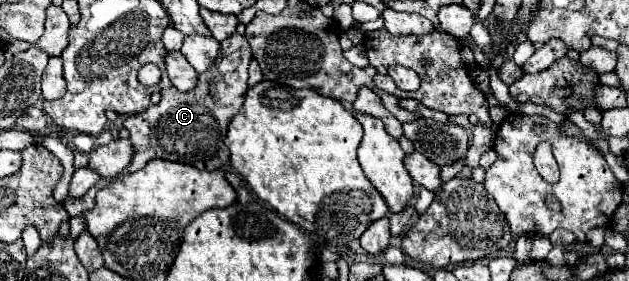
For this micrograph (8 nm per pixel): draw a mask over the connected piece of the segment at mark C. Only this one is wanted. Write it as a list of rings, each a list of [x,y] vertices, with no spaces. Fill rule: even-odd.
[[[233,32],[233,36],[221,42],[221,50],[213,66],[199,74],[197,88],[193,92],[177,92],[169,86],[161,90],[161,102],[149,106],[145,112],[129,116],[125,128],[131,134],[135,146],[135,156],[123,174],[141,170],[149,160],[163,158],[173,162],[191,164],[199,170],[217,170],[229,160],[229,150],[223,144],[229,120],[239,112],[247,90],[247,66],[253,58],[253,50],[243,34]]]

